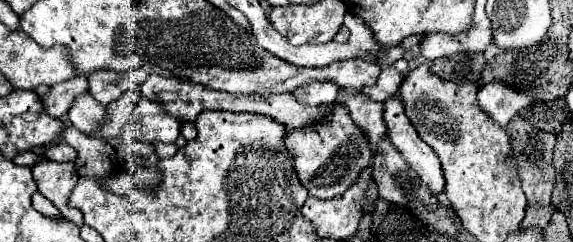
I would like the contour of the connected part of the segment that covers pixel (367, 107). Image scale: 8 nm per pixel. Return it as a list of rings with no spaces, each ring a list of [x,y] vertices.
[[[340,90],[340,94],[338,94],[338,102],[342,102],[348,108],[352,120],[368,134],[370,146],[376,152],[376,146],[378,146],[380,138],[386,136],[384,104],[370,100],[364,94],[360,94],[360,92],[344,96],[344,90]]]

